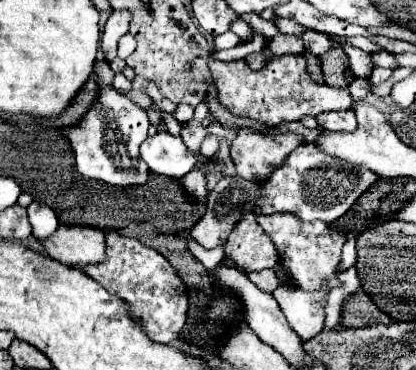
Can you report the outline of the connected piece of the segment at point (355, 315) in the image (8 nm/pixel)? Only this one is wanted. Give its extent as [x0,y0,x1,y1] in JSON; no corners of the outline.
[341,291,393,327]

